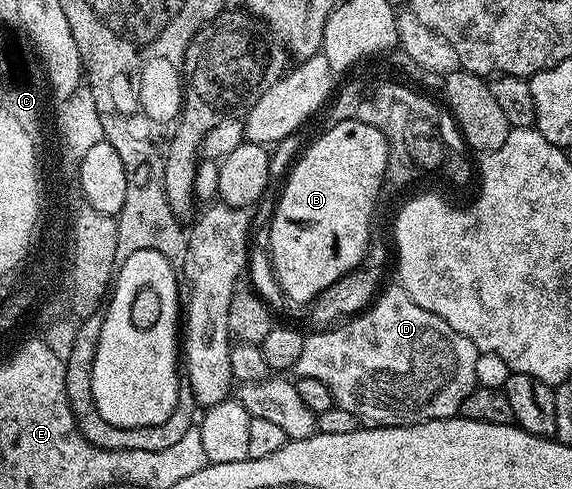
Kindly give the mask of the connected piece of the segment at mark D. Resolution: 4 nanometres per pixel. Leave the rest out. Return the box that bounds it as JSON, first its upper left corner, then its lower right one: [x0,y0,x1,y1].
[293,283,480,427]

